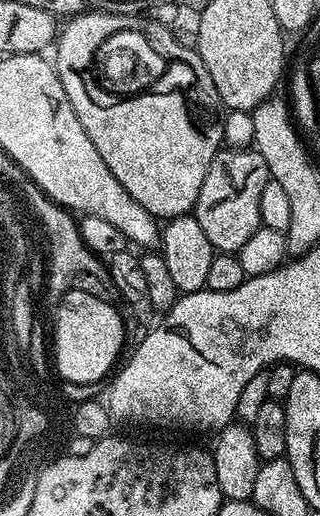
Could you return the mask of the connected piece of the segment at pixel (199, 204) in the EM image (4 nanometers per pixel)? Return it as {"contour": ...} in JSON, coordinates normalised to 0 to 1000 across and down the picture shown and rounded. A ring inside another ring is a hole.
{"contour":[[[697,287],[653,318],[653,333],[641,333],[641,357],[628,357],[628,372],[609,390],[603,409],[616,434],[628,434],[641,457],[653,457],[653,473],[672,486],[728,492],[747,486],[816,442],[816,372],[828,372],[828,357],[847,351],[841,318],[794,287]]]}

